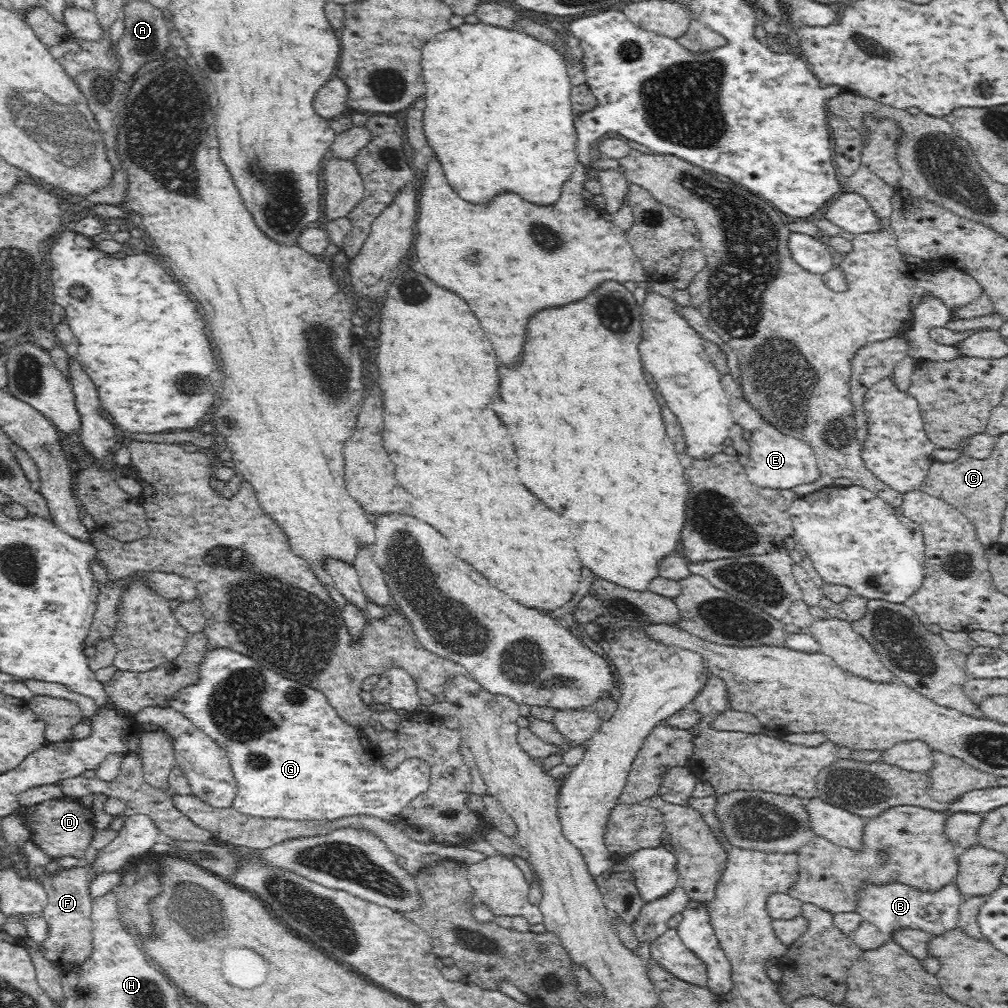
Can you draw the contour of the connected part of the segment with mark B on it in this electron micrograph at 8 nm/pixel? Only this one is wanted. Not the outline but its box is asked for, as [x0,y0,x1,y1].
[853,880,964,937]

